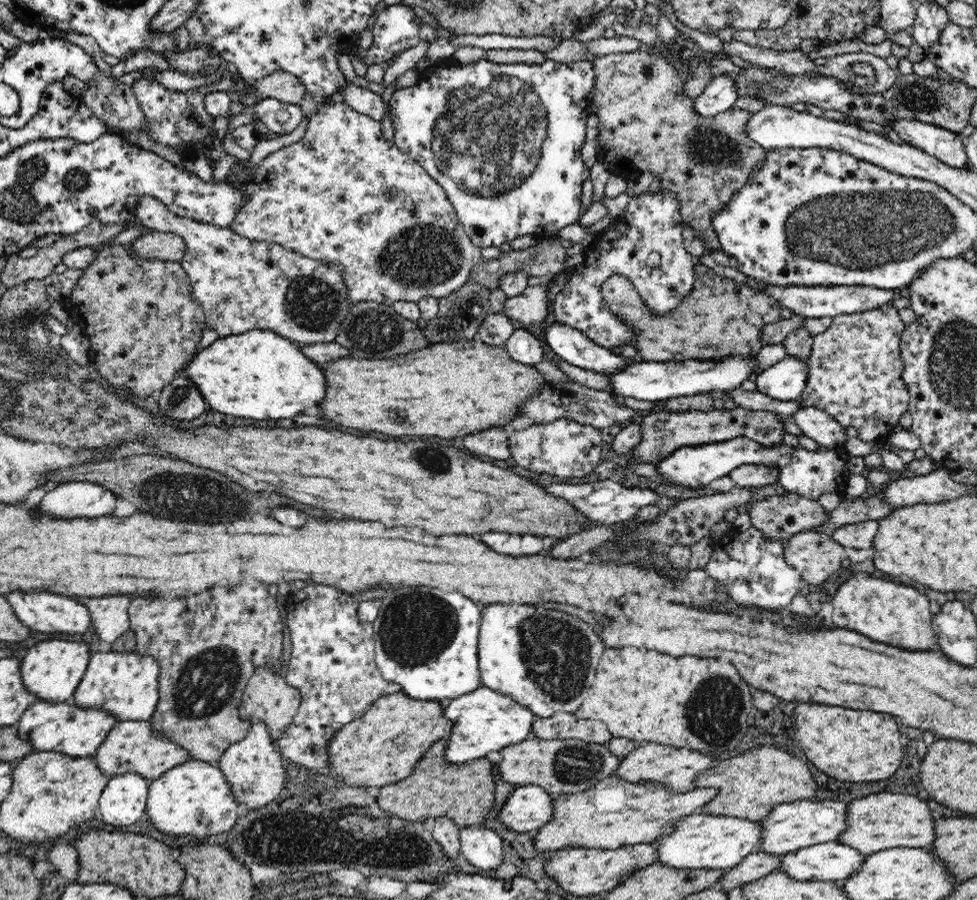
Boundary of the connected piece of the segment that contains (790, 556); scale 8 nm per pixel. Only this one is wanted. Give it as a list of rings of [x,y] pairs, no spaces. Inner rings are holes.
[[[812,529],[800,531],[798,534],[786,540],[783,545],[786,562],[792,569],[800,571],[800,576],[810,584],[822,584],[832,574],[837,572],[843,561],[842,556],[845,548],[832,539],[832,536],[824,531],[816,532]]]

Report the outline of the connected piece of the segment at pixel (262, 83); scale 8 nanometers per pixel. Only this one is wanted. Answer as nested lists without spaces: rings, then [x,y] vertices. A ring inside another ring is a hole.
[[[274,71],[253,85],[253,93],[259,98],[275,98],[280,102],[299,105],[307,93],[302,81],[286,71]]]

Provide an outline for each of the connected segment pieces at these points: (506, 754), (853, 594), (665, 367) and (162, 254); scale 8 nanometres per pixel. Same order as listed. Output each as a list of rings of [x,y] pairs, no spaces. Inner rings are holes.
[[[531,736],[502,748],[499,753],[502,762],[497,766],[498,775],[504,782],[517,787],[532,784],[544,789],[552,797],[588,790],[612,775],[622,760],[612,755],[606,744],[587,743],[578,739],[540,740]]]
[[[862,572],[843,582],[831,603],[834,604],[834,624],[840,628],[856,630],[876,642],[906,650],[932,650],[939,646],[928,598],[916,588],[898,586]]]
[[[731,356],[721,361],[683,360],[682,362],[648,362],[636,361],[626,368],[604,372],[608,375],[610,392],[614,396],[650,400],[656,404],[666,399],[679,396],[692,396],[704,392],[722,392],[740,387],[744,380],[750,378],[750,372],[756,368],[756,358],[752,356]]]
[[[148,229],[126,245],[128,255],[136,255],[140,259],[156,259],[160,261],[181,261],[185,256],[186,243],[176,234],[158,232]]]

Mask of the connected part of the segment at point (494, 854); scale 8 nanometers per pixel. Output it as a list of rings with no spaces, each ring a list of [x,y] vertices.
[[[476,825],[462,827],[460,833],[462,860],[482,870],[497,870],[502,864],[502,840],[496,831]]]

